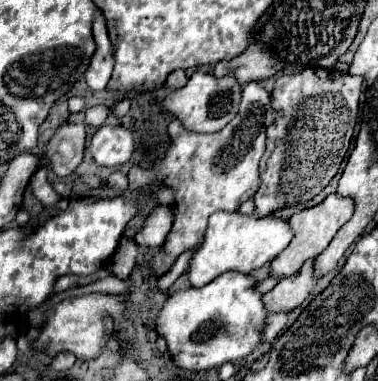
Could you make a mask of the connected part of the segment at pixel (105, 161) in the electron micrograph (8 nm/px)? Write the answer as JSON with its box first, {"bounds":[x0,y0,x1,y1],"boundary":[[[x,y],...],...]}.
{"bounds":[88,125,134,165],"boundary":[[[102,125],[94,133],[88,151],[98,165],[122,165],[132,157],[134,141],[124,127]]]}

